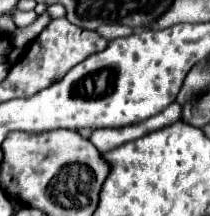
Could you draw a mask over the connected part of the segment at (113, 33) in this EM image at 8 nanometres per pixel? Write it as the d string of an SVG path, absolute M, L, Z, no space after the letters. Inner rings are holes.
M99 26L97 30L105 40L115 40L115 38L121 38L121 36L129 36L133 30L127 28L127 26Z

